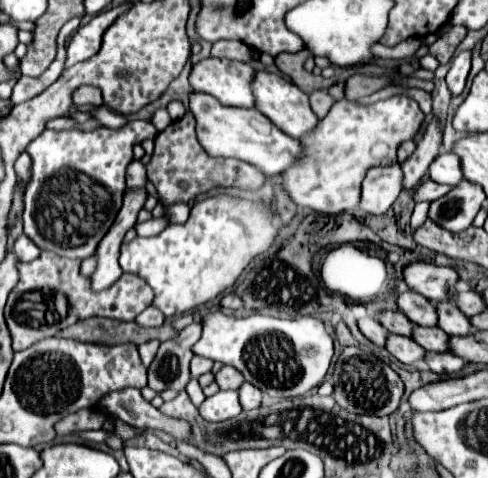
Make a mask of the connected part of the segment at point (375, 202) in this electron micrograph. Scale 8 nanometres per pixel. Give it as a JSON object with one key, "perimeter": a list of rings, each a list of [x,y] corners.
{"perimeter":[[[400,164],[386,168],[370,168],[362,182],[362,198],[358,208],[372,216],[384,214],[394,204],[402,190],[400,180],[402,180]]]}

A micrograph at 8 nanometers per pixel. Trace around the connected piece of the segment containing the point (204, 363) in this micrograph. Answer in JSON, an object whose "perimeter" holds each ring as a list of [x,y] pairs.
{"perimeter":[[[200,356],[192,358],[192,362],[190,362],[190,374],[192,374],[192,378],[198,378],[200,374],[206,374],[210,370],[212,370],[212,360],[200,358]]]}

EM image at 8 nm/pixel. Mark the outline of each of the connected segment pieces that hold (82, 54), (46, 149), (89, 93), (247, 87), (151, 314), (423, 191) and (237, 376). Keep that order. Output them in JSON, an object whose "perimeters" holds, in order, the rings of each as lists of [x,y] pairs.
{"perimeters":[[[[122,4],[118,8],[110,8],[110,10],[104,10],[100,12],[98,16],[94,16],[90,22],[86,22],[84,26],[80,26],[76,30],[76,34],[72,36],[68,48],[66,48],[66,64],[64,68],[70,68],[78,62],[84,62],[88,58],[92,58],[98,50],[100,50],[100,44],[102,44],[102,34],[104,30],[128,8],[130,4]]],[[[132,120],[120,130],[110,128],[98,128],[92,132],[82,130],[44,130],[36,140],[32,140],[26,148],[26,152],[32,158],[32,176],[26,184],[24,194],[24,234],[40,248],[56,252],[58,256],[72,258],[72,260],[86,260],[94,254],[98,242],[104,238],[108,228],[112,226],[120,206],[122,196],[126,190],[126,168],[134,160],[132,148],[134,144],[140,144],[146,138],[154,138],[158,130],[152,126],[152,122],[146,120]]],[[[86,86],[86,88],[76,88],[76,92],[72,92],[72,100],[76,102],[76,104],[98,104],[98,106],[102,106],[102,96],[100,96],[100,90],[98,88],[90,88],[90,86]]],[[[206,58],[192,66],[190,84],[196,92],[218,98],[224,106],[256,108],[252,96],[254,68],[226,58]]],[[[148,306],[144,312],[140,312],[140,316],[136,316],[136,324],[142,328],[154,328],[154,326],[162,326],[164,324],[164,316],[160,314],[160,310],[156,310],[154,306]]],[[[428,180],[428,182],[424,182],[424,184],[418,186],[418,190],[416,190],[416,194],[414,194],[414,200],[416,200],[416,202],[422,202],[422,200],[432,202],[432,200],[438,200],[440,196],[446,196],[448,190],[452,190],[452,188],[454,188],[454,186],[436,184],[434,180]]],[[[222,366],[214,374],[214,380],[220,386],[220,390],[238,390],[242,386],[242,382],[244,382],[242,374],[234,366]]]]}

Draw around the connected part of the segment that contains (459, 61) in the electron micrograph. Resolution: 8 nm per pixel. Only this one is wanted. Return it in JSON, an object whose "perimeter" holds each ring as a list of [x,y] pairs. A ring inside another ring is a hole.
{"perimeter":[[[460,50],[456,52],[454,60],[452,60],[452,66],[446,74],[446,84],[452,92],[452,96],[458,96],[464,86],[466,86],[466,78],[468,78],[468,72],[470,72],[470,60],[472,60],[472,52],[470,50]]]}

